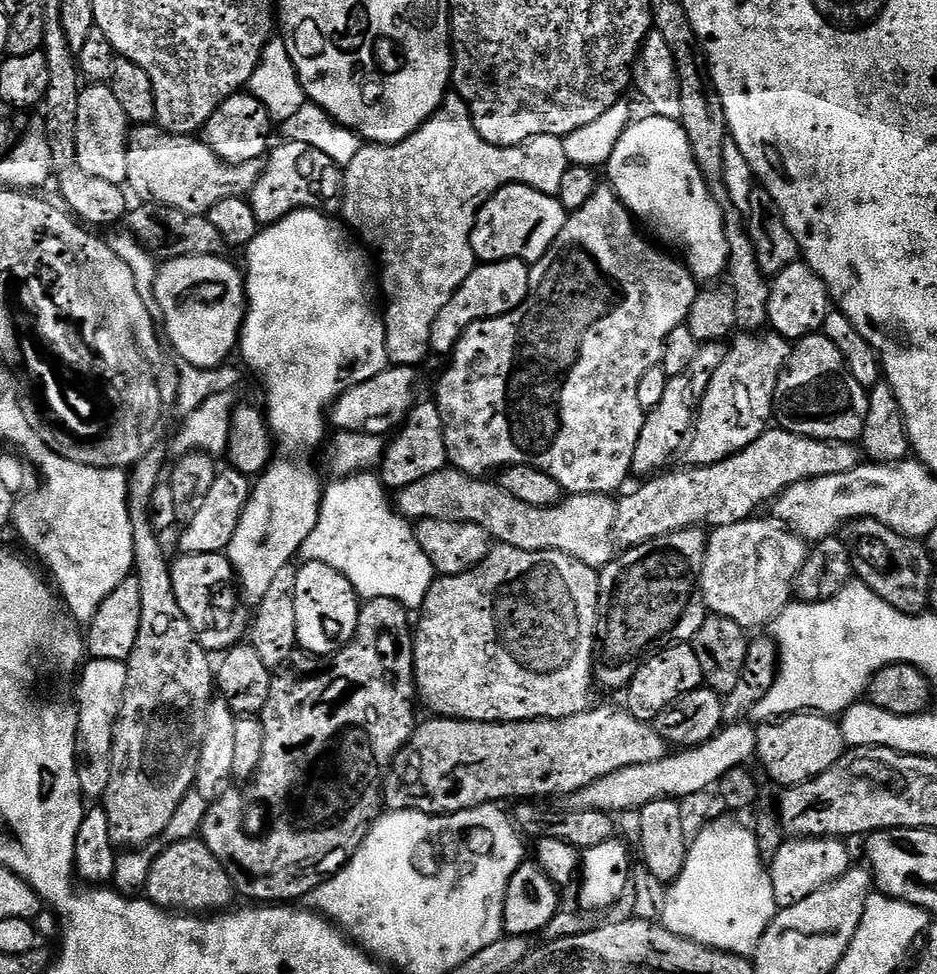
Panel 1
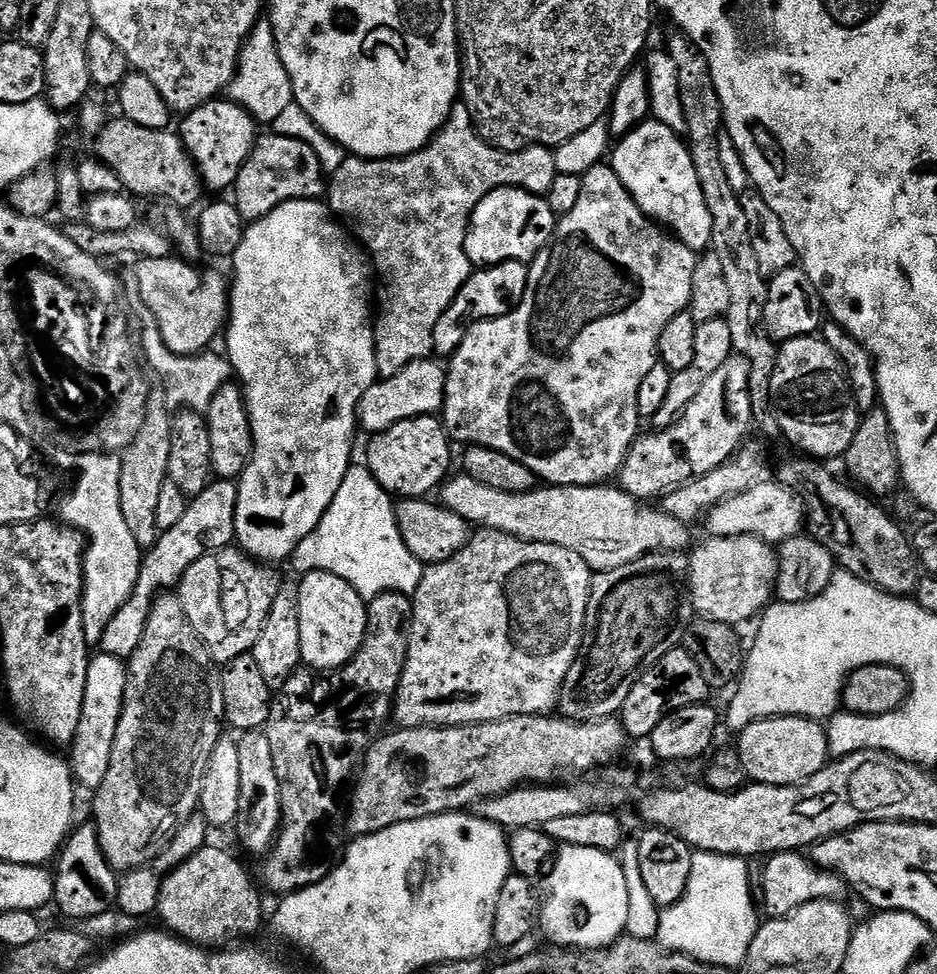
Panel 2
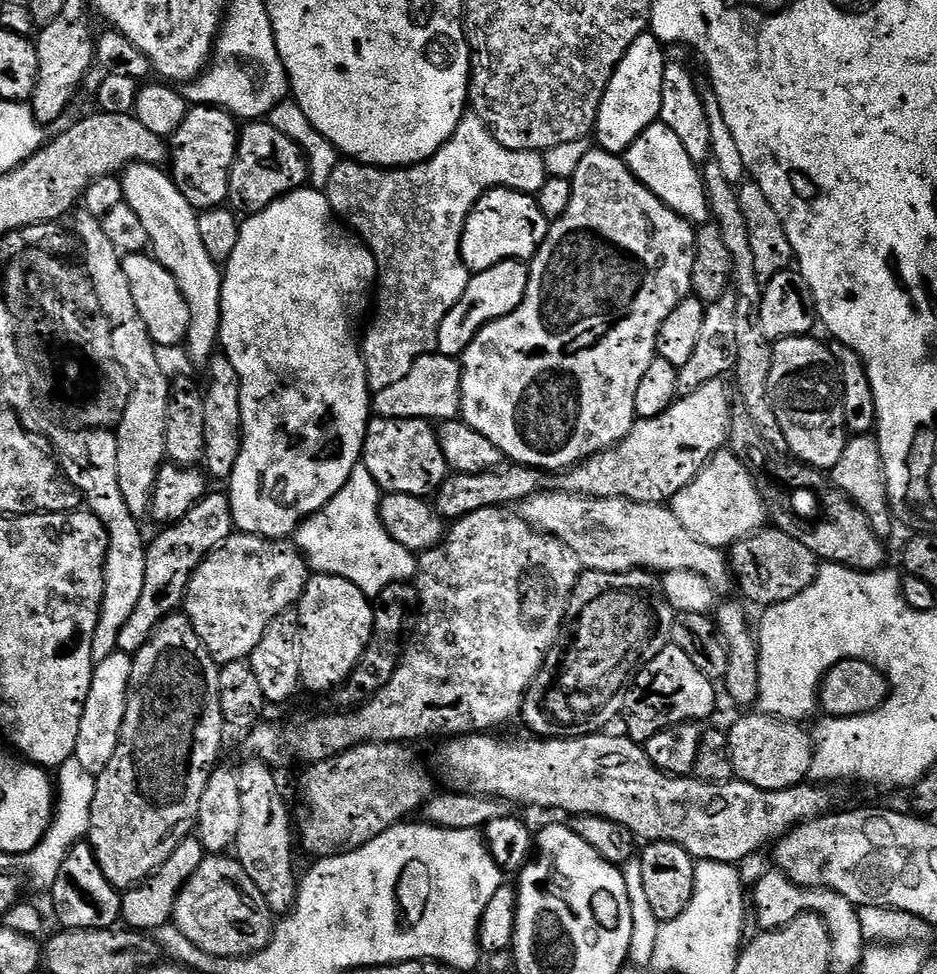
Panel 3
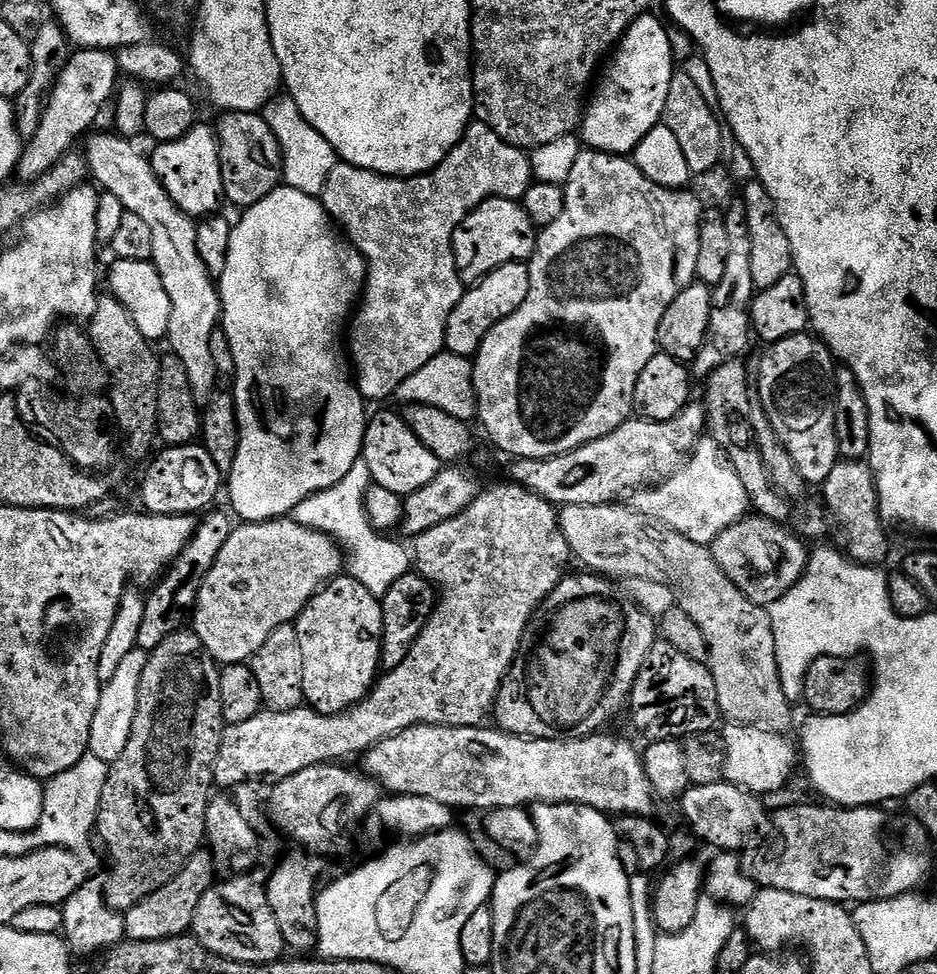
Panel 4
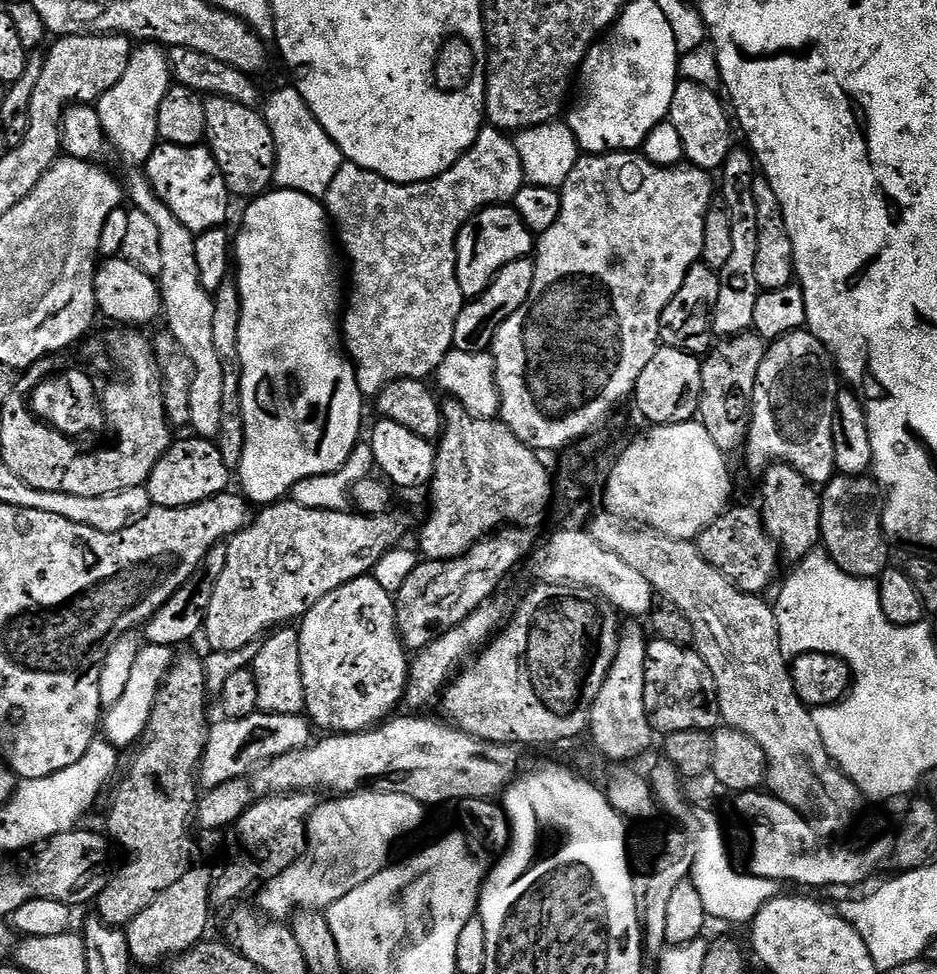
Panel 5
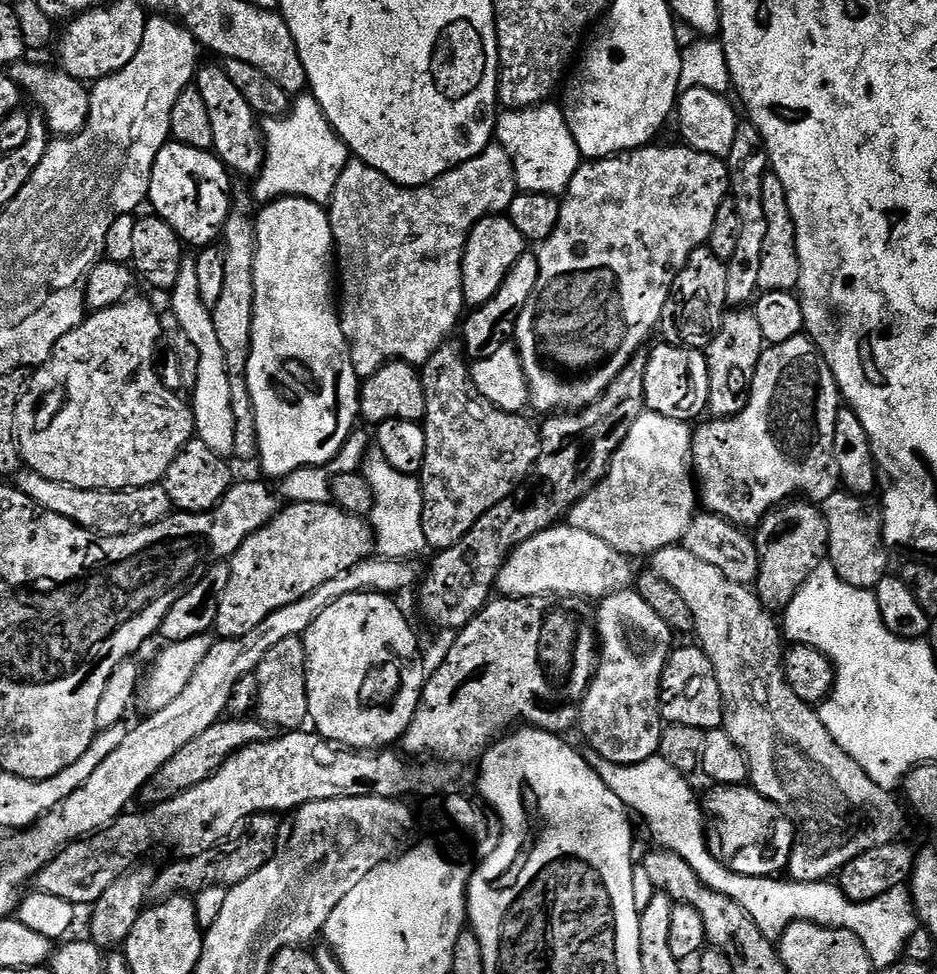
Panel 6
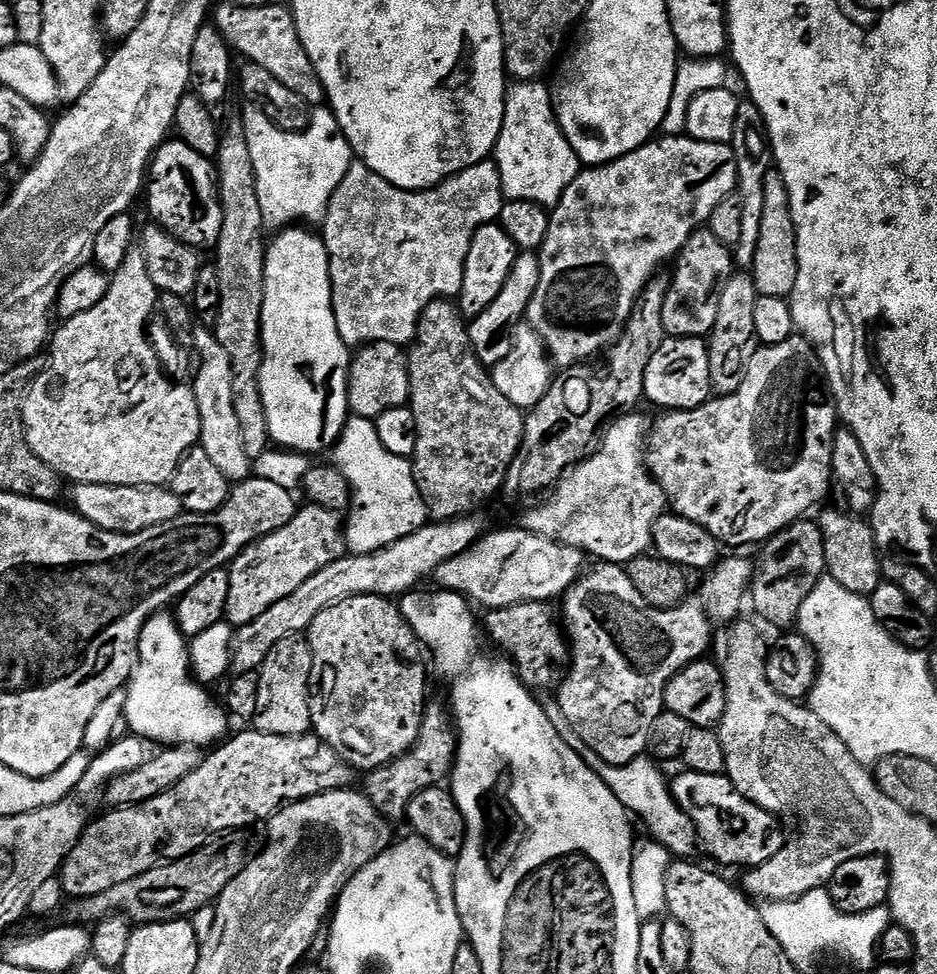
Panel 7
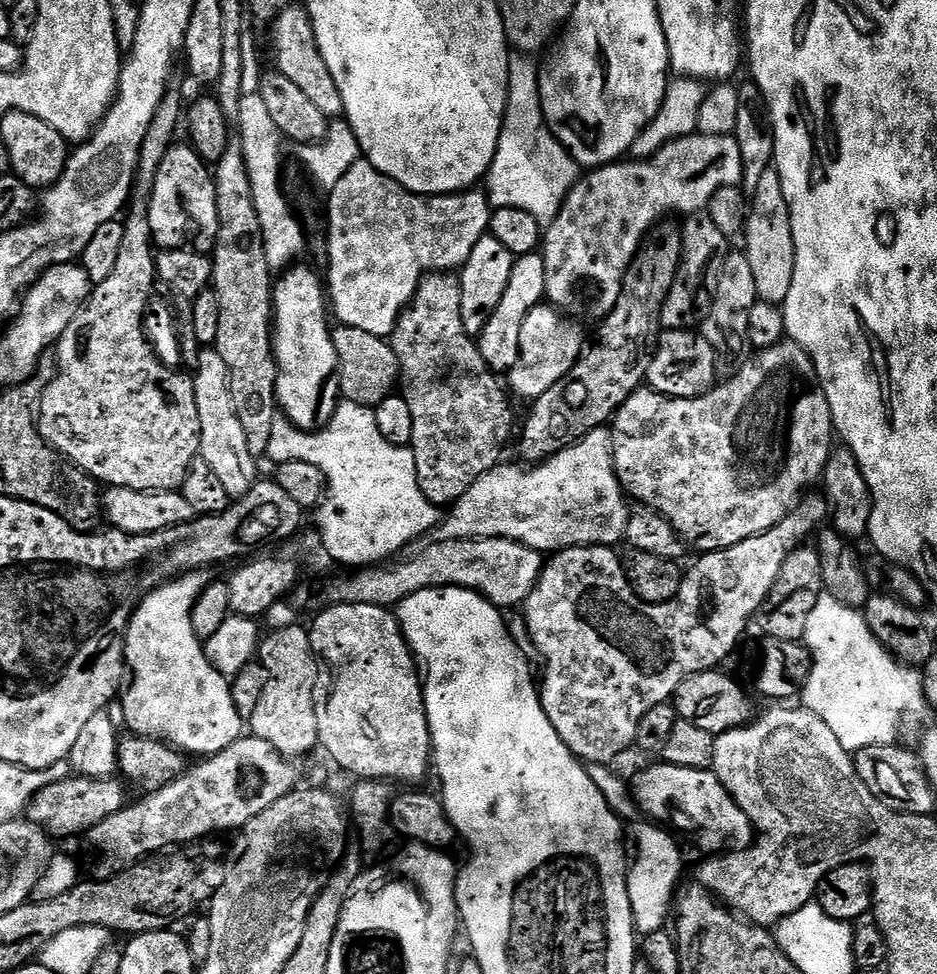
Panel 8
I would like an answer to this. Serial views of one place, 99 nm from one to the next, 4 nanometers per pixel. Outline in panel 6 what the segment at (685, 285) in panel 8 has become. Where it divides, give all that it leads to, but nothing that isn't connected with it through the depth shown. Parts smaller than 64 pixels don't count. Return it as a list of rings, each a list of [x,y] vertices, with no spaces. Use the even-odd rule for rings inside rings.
[[[707,246],[694,250],[690,258],[686,258],[686,266],[676,275],[676,281],[672,283],[670,298],[666,298],[666,306],[660,315],[658,332],[661,332],[663,343],[673,344],[679,348],[707,349],[708,343],[714,338],[714,334],[720,329],[720,323],[724,320],[724,314],[728,304],[726,298],[726,263],[719,260]]]

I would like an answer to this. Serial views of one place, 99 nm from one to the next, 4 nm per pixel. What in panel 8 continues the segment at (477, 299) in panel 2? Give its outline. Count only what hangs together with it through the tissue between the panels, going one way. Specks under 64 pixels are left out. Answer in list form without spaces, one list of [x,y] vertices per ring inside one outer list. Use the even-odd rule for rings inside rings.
[[[539,251],[525,256],[517,256],[516,264],[510,270],[510,286],[506,286],[506,294],[502,294],[502,302],[498,302],[498,310],[486,322],[486,330],[478,338],[480,353],[486,366],[494,373],[507,374],[518,362],[520,343],[522,342],[522,322],[526,322],[526,314],[534,310],[545,299],[546,266],[544,257]]]

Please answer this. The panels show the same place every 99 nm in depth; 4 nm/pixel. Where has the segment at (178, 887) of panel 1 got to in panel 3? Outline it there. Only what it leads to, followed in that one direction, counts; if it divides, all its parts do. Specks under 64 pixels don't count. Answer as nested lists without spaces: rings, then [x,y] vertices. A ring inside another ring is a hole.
[[[228,854],[205,855],[202,866],[194,870],[178,894],[172,918],[177,930],[186,934],[198,950],[215,956],[250,956],[261,952],[270,942],[274,927],[274,913],[266,898],[262,898],[262,890],[250,882],[250,874]]]

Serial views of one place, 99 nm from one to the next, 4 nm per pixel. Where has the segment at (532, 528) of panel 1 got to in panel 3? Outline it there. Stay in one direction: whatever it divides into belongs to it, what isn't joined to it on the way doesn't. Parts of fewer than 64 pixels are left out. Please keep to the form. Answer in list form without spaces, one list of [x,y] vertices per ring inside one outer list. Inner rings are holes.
[[[539,492],[518,504],[518,515],[531,528],[545,532],[548,536],[557,536],[574,554],[578,554],[581,565],[594,572],[635,572],[647,570],[657,574],[686,570],[706,578],[713,586],[720,586],[730,576],[730,560],[721,549],[706,546],[678,518],[674,518],[671,507],[662,504],[639,504],[633,500],[618,498],[590,498],[589,496],[571,496],[565,492]]]

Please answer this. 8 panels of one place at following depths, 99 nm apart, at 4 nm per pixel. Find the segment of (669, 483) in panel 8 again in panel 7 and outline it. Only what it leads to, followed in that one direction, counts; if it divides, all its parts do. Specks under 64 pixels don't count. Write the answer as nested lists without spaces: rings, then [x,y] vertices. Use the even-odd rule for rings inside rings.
[[[794,334],[786,338],[786,342],[757,347],[754,358],[746,370],[746,378],[738,390],[729,396],[710,398],[702,406],[693,408],[690,412],[665,411],[660,421],[651,425],[646,437],[646,463],[653,480],[659,482],[664,491],[664,499],[670,505],[671,511],[678,516],[690,518],[690,522],[698,522],[706,530],[710,530],[712,537],[720,541],[721,545],[733,544],[733,549],[740,550],[743,544],[763,545],[771,540],[774,534],[781,532],[796,520],[803,520],[815,504],[825,503],[824,495],[832,484],[832,443],[838,431],[838,417],[836,402],[832,399],[832,391],[828,389],[828,381],[824,368],[820,364],[818,354],[804,336]]]

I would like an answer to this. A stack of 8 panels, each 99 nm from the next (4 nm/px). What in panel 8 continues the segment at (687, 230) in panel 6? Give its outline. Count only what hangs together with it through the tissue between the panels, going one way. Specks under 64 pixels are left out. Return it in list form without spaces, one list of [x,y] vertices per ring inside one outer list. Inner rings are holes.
[[[693,134],[683,136],[672,141],[665,148],[659,148],[654,155],[647,158],[624,158],[619,162],[613,162],[603,166],[593,167],[591,170],[579,177],[576,185],[568,191],[568,196],[564,199],[562,210],[558,214],[558,218],[554,218],[554,222],[547,225],[546,231],[542,236],[542,255],[544,257],[544,265],[546,266],[546,290],[544,291],[547,303],[551,307],[559,310],[561,313],[567,314],[572,318],[581,318],[585,316],[588,320],[596,320],[602,322],[612,313],[614,306],[618,302],[618,294],[622,294],[622,282],[626,278],[626,270],[630,266],[630,262],[636,256],[636,251],[640,248],[640,243],[644,241],[645,236],[653,231],[665,219],[667,212],[684,212],[683,214],[691,214],[694,212],[705,211],[710,202],[710,198],[714,198],[714,194],[718,194],[718,190],[723,188],[735,188],[743,185],[744,171],[742,170],[742,150],[738,150],[738,142],[735,135],[731,136],[701,136]]]

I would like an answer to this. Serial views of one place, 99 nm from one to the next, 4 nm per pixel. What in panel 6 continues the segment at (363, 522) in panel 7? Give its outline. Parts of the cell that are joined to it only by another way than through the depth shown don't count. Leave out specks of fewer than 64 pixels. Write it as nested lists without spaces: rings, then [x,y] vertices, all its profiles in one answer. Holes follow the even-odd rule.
[[[378,450],[369,451],[364,457],[362,475],[370,482],[374,494],[370,527],[374,533],[375,551],[386,560],[416,558],[412,556],[428,548],[424,533],[424,495],[419,479],[402,470],[394,470]]]

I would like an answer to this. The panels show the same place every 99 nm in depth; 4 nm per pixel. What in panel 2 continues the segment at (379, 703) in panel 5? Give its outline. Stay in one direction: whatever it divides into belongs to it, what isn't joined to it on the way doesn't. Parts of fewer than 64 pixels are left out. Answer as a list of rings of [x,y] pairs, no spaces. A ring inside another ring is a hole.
[[[306,572],[299,581],[298,622],[302,630],[301,661],[317,673],[334,672],[356,656],[368,629],[366,601],[340,577],[328,572]]]

